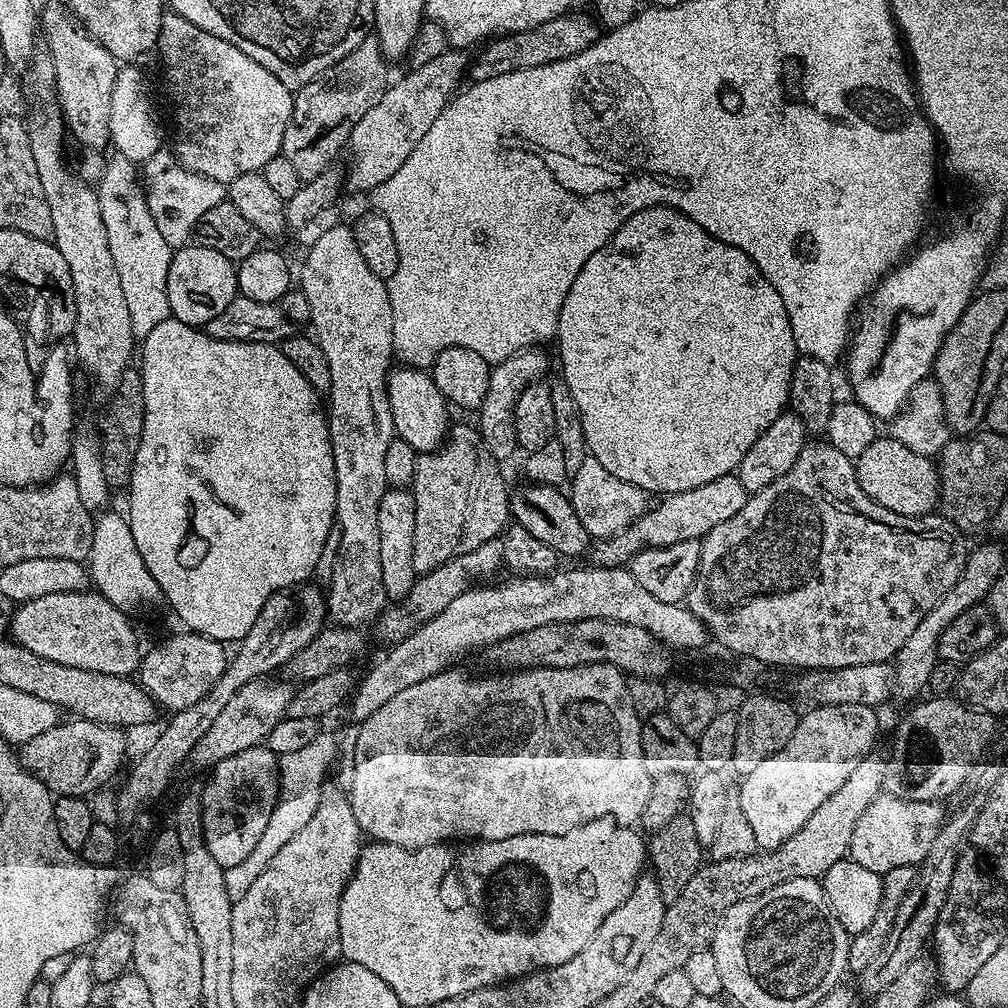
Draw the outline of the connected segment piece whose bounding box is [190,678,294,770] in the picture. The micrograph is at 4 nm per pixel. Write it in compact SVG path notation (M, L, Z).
M261 678L246 682L226 702L222 714L214 718L214 726L202 734L198 744L194 746L190 757L190 764L196 768L211 770L220 760L230 758L234 754L242 754L242 750L261 747L267 741L269 734L278 726L278 722L287 715L292 701L293 685L287 679Z

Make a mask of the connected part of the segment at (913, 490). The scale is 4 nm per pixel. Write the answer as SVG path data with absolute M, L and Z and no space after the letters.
M891 434L881 435L860 456L855 457L858 486L878 506L903 516L926 516L937 507L940 498L940 474L937 465L922 454L914 454Z

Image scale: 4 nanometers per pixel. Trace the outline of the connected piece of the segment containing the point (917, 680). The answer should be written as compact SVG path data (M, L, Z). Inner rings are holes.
M980 544L973 552L971 549L965 555L962 574L958 574L958 582L954 582L954 586L945 590L940 601L928 611L926 618L922 618L922 622L914 626L914 634L910 634L910 638L906 638L906 642L896 652L894 657L895 695L897 692L900 696L917 695L916 697L919 697L921 695L919 692L927 686L928 680L933 679L932 671L938 663L942 630L950 622L954 622L954 618L958 618L958 614L962 614L967 608L977 607L987 597L988 591L992 589L1001 572L1005 571L1004 552L999 548L1001 545L996 544Z

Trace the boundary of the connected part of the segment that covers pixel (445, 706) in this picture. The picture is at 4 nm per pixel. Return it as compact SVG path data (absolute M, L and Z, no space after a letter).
M587 664L577 668L521 668L519 672L488 674L485 680L471 680L456 670L445 670L394 694L386 706L374 710L370 718L359 725L356 745L352 748L352 781L346 795L358 818L358 826L365 837L382 844L403 848L425 848L445 842L475 842L501 840L518 834L566 834L591 820L610 819L618 824L635 825L646 810L650 786L654 779L650 761L644 757L640 725L642 717L630 702L625 673L609 664Z

